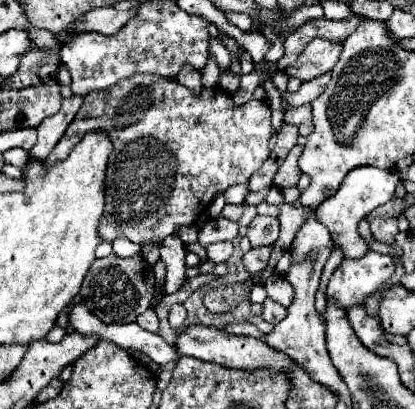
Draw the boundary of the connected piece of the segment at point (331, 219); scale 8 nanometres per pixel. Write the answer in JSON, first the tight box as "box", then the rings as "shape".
{"box":[315,166,399,258],"shape":[[[359,166],[359,168],[353,168],[345,176],[345,180],[341,182],[341,186],[339,186],[339,190],[333,198],[329,198],[329,200],[325,200],[317,206],[315,218],[331,232],[333,244],[341,246],[345,256],[357,258],[357,256],[363,256],[367,252],[365,240],[357,234],[357,224],[361,222],[361,218],[365,214],[373,212],[377,206],[385,204],[393,196],[397,182],[399,182],[397,172],[381,170],[381,168],[375,168],[375,166]]]}

